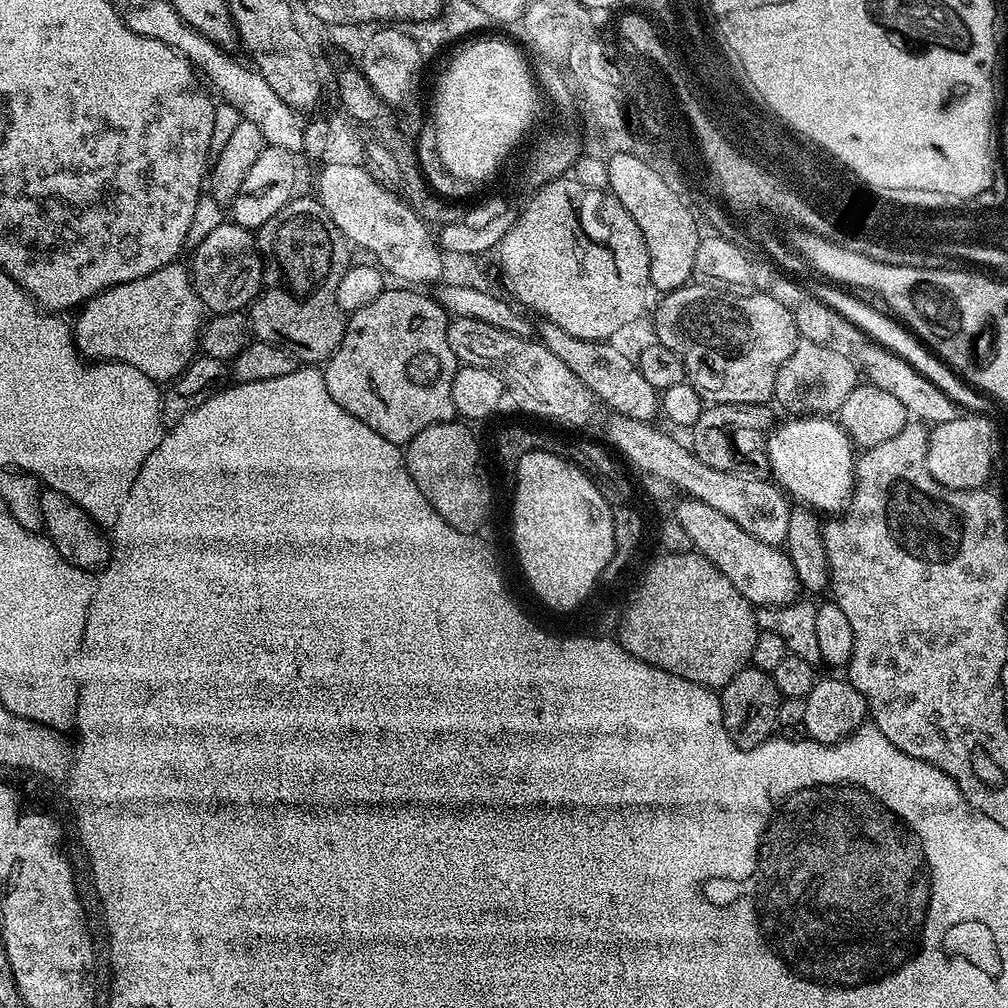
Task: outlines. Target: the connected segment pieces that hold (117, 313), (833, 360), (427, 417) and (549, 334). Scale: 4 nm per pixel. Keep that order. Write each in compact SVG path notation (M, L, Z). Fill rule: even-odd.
M126 282L105 292L93 296L79 309L74 320L74 342L85 357L107 358L112 362L130 364L134 360L141 367L141 372L152 377L153 381L168 380L179 377L184 372L182 362L178 360L178 352L160 352L156 346L156 338L148 330L148 312L150 306L150 290L152 282Z
M797 339L794 354L782 362L778 378L774 378L775 403L789 408L800 418L828 418L839 413L842 402L850 398L850 390L856 388L858 377L855 362L846 353L832 347L827 343Z
M408 286L398 287L400 288L389 287L387 290L380 292L378 298L374 298L374 302L362 306L357 312L353 312L347 317L342 342L336 347L334 354L328 357L322 371L324 373L324 381L326 382L326 390L330 390L330 398L334 398L334 402L338 402L338 406L342 406L342 410L354 414L354 418L358 418L363 424L370 426L370 430L382 434L382 438L386 438L391 444L406 446L422 430L426 430L426 426L434 426L447 420L457 419L454 398L452 397L452 379L456 373L458 361L452 349L453 341L450 339L450 336L448 340L449 313L446 311L446 308L446 313L444 313L444 308L438 301L431 300L428 296L423 296L420 290L413 290Z
M541 319L539 339L562 361L565 366L570 366L574 374L578 374L581 382L588 387L589 393L597 401L602 400L605 409L613 412L621 412L623 416L629 416L635 420L655 421L658 416L658 390L642 378L642 374L636 369L636 361L630 355L627 356L620 348L615 348L612 342L602 340L587 340L586 338L574 338L574 334L566 334L562 326L554 326L554 322Z

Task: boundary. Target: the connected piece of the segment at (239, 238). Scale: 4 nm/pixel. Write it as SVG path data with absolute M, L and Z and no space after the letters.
M234 222L220 224L212 228L200 240L200 245L192 252L190 263L190 279L196 290L197 301L212 314L233 314L239 308L247 309L252 301L260 295L264 282L264 257L256 246L255 235L249 229L238 226Z

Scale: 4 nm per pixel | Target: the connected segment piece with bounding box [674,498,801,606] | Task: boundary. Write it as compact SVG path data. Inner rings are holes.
M691 498L681 502L675 505L674 517L689 535L691 547L718 570L722 570L722 574L726 574L726 578L734 582L734 590L746 597L749 604L779 606L793 603L797 599L801 591L798 574L794 570L794 562L783 547L759 541L746 530L742 530L738 522L730 522L726 514L714 510L714 506L706 506Z

